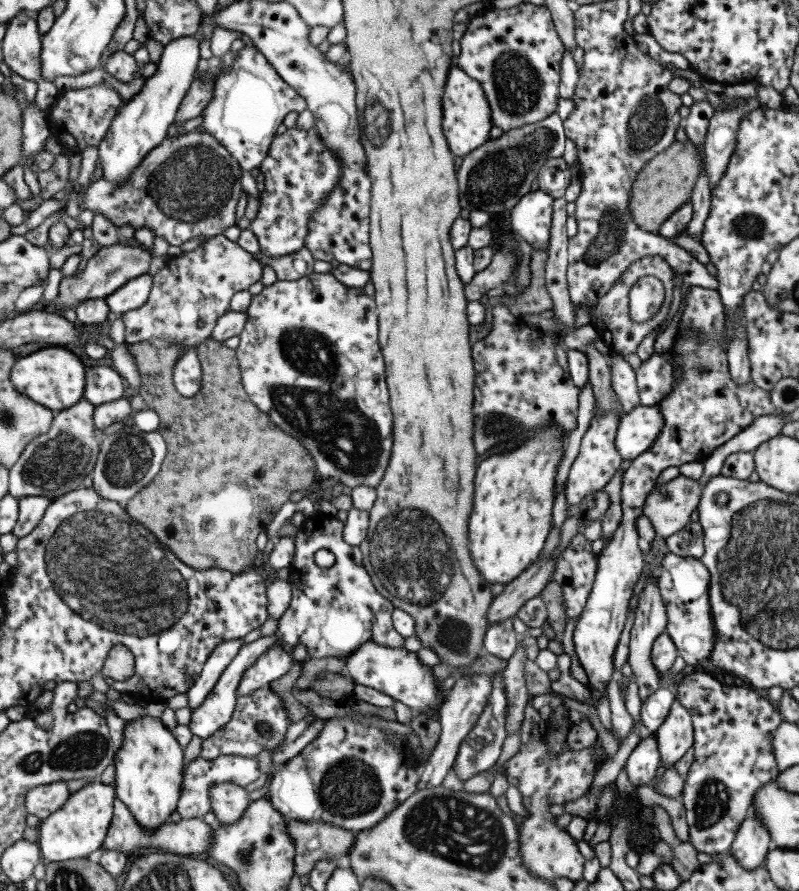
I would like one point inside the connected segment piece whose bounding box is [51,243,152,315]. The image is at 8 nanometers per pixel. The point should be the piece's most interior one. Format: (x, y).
(111, 267)

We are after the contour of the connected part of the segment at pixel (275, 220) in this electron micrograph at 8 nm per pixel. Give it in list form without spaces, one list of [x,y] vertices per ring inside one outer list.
[[[297,127],[287,128],[271,142],[266,158],[259,166],[264,175],[261,205],[249,228],[256,235],[264,256],[284,256],[305,246],[307,226],[312,213],[325,203],[342,174],[337,156],[324,146],[318,133]]]

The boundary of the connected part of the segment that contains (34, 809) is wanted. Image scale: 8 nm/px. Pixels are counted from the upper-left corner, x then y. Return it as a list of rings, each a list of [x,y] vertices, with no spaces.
[[[64,781],[34,787],[25,794],[26,812],[43,821],[56,812],[71,794]]]

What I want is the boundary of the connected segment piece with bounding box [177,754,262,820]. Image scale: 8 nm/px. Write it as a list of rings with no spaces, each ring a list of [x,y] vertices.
[[[232,754],[218,756],[211,762],[204,760],[200,755],[194,758],[189,764],[185,765],[183,774],[183,789],[179,801],[177,802],[177,812],[186,819],[203,818],[212,810],[209,789],[212,785],[218,785],[221,782],[232,782],[238,786],[245,787],[250,782],[254,782],[262,773],[258,770],[258,761],[256,756],[236,756]]]

